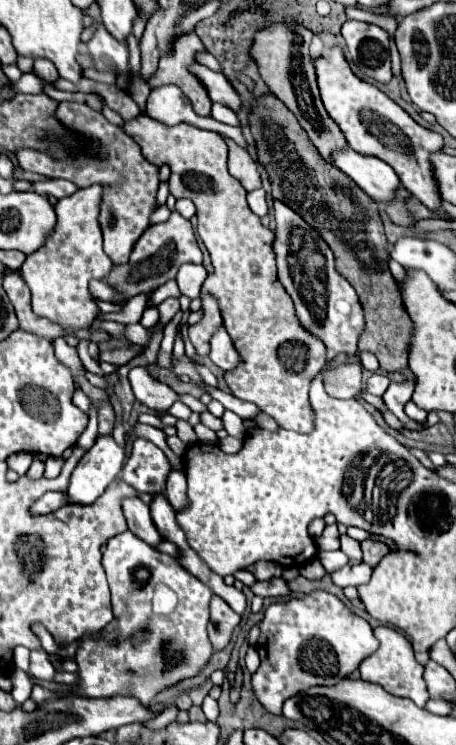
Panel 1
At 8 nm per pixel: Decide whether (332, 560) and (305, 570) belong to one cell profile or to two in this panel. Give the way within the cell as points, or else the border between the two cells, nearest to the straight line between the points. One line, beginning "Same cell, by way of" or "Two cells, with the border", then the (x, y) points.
Two cells, with the border (317, 557), (320, 560), (320, 563), (322, 563), (322, 565), (324, 566), (326, 574)

